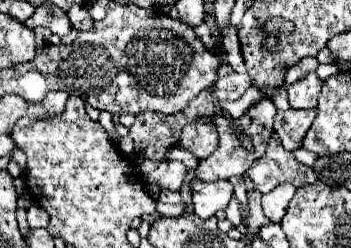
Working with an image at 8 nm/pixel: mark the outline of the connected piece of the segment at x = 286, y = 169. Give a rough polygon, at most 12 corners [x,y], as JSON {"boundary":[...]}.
{"boundary":[[274,132],[248,176],[262,194],[316,182]]}

